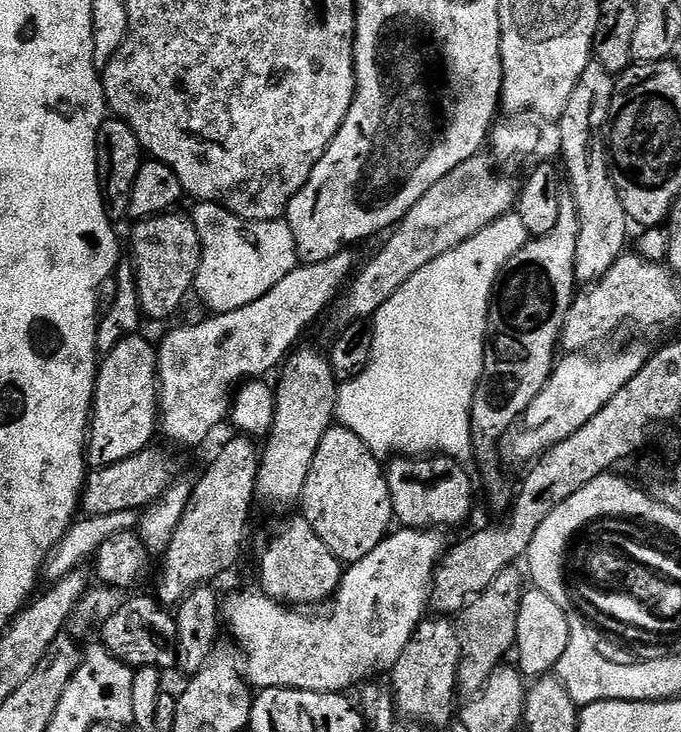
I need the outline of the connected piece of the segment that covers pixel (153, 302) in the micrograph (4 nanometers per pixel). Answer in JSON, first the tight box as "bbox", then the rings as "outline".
{"bbox":[130,210,202,321],"outline":[[[173,210],[163,216],[141,220],[132,232],[130,259],[136,270],[140,305],[149,321],[170,319],[183,306],[196,282],[202,254],[198,230],[191,215],[179,216],[178,213]]]}

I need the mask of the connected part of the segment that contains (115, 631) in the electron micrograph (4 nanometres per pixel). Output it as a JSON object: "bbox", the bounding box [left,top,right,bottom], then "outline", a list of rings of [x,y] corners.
{"bbox":[99,595,178,670],"outline":[[[155,595],[132,596],[125,599],[99,625],[99,643],[103,644],[110,654],[126,662],[133,670],[137,668],[175,669],[178,664],[178,626],[176,617]]]}

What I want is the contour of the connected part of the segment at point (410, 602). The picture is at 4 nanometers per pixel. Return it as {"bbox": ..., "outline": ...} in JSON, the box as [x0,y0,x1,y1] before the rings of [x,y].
{"bbox":[223,527,446,694],"outline":[[[401,527],[399,531],[400,532],[393,531],[391,534],[385,536],[381,544],[374,546],[374,550],[370,550],[370,554],[366,554],[366,558],[362,558],[358,562],[347,565],[347,567],[343,569],[340,584],[336,588],[336,595],[325,603],[315,606],[289,606],[281,604],[278,600],[273,600],[272,597],[264,595],[263,591],[260,590],[255,590],[256,592],[238,592],[230,597],[228,601],[223,601],[223,623],[226,625],[227,631],[228,628],[232,631],[232,636],[236,639],[237,646],[244,651],[242,671],[253,689],[293,688],[294,690],[338,692],[344,694],[349,691],[347,688],[352,688],[355,684],[360,683],[360,685],[363,685],[371,678],[376,678],[379,672],[384,672],[384,674],[391,673],[394,662],[398,662],[398,657],[402,655],[402,650],[406,650],[406,642],[410,642],[414,630],[426,618],[426,613],[429,611],[432,598],[432,579],[436,573],[436,566],[440,563],[440,557],[443,556],[446,551],[446,543],[444,544],[443,538],[436,533],[439,531],[406,527]]]}

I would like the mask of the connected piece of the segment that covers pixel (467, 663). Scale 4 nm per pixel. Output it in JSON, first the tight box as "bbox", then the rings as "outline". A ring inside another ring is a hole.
{"bbox":[456,566,526,698],"outline":[[[513,566],[502,570],[502,574],[498,574],[498,578],[494,578],[494,582],[490,582],[490,586],[486,586],[486,590],[482,590],[482,594],[475,596],[472,603],[466,605],[463,612],[459,613],[462,654],[456,687],[461,697],[471,698],[482,691],[492,671],[505,663],[504,655],[507,652],[509,655],[515,649],[520,599],[526,591],[525,577],[522,572],[520,577],[518,569],[519,567]]]}

